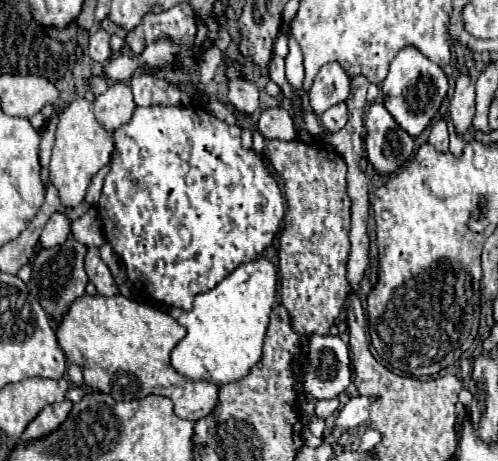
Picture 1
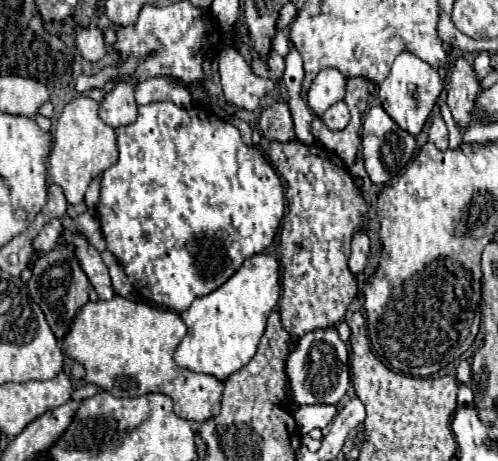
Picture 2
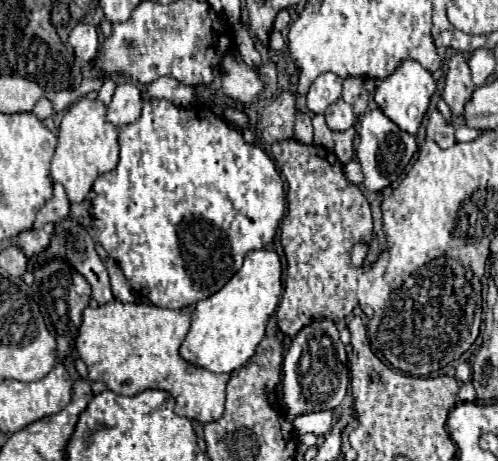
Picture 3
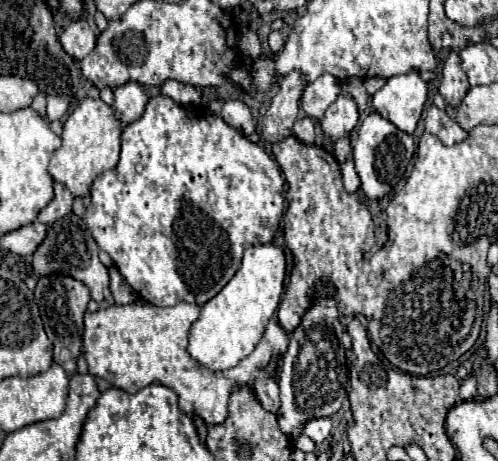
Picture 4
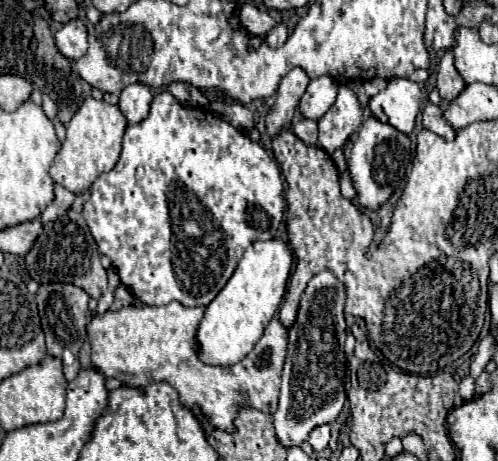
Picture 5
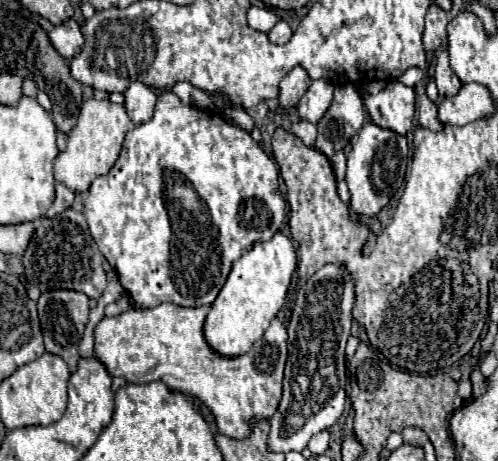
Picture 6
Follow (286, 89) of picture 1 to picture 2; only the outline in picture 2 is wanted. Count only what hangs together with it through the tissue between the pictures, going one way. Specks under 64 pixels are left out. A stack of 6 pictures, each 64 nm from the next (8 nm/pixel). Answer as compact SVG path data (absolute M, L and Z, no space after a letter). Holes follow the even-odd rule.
M270 52L268 58L266 58L266 64L270 66L270 78L274 80L280 80L282 78L282 72L284 72L284 58L278 54L278 52Z

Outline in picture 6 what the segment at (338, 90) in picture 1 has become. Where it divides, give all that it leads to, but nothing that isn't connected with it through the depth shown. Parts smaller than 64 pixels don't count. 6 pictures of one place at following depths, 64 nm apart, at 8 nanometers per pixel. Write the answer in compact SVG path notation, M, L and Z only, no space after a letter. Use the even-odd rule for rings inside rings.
M324 78L314 80L312 86L308 88L308 92L298 100L296 114L302 120L316 124L328 110L330 102L332 102L332 92L334 92L334 86L330 84L330 80L324 80Z

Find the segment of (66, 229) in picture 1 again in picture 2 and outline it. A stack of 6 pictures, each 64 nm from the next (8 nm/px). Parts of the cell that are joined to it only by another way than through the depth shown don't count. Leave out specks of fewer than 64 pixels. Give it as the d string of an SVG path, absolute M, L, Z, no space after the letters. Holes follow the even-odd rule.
M50 220L48 226L38 232L38 236L32 240L32 248L38 252L38 254L44 254L44 252L50 252L56 244L58 244L58 238L62 234L62 224L60 220Z

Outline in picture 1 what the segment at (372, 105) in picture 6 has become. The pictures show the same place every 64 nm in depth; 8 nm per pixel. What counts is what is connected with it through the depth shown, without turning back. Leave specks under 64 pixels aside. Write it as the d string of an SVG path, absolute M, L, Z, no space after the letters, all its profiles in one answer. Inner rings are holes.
M406 46L392 60L390 72L386 80L380 84L380 90L384 94L384 106L388 108L392 118L400 124L400 128L404 128L410 136L418 136L430 124L436 110L440 108L448 92L448 80L438 64L422 56L416 48Z

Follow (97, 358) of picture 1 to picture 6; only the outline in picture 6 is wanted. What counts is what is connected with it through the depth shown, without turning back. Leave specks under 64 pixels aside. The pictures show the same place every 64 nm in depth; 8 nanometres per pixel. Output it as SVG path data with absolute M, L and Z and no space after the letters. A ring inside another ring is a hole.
M164 302L156 308L130 308L116 318L104 318L94 334L96 358L108 368L112 376L122 376L132 384L148 384L154 380L164 382L168 388L180 390L188 396L200 398L216 416L218 432L228 438L244 440L244 436L252 434L252 428L260 420L268 420L272 412L276 412L276 404L280 404L284 364L286 364L286 324L280 318L274 318L264 336L252 346L248 354L228 358L218 354L204 338L204 320L208 314L208 306L200 308L182 308L172 302Z

